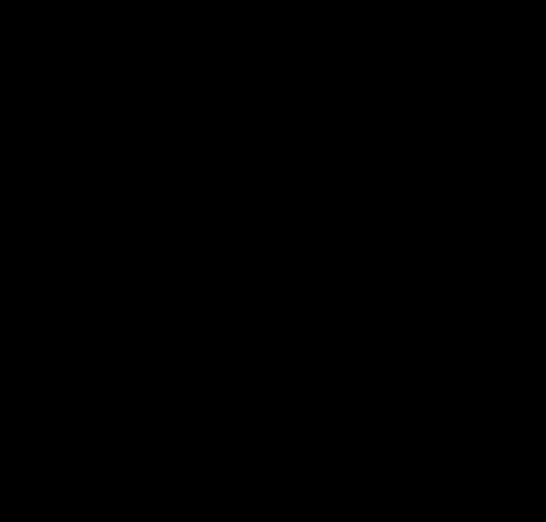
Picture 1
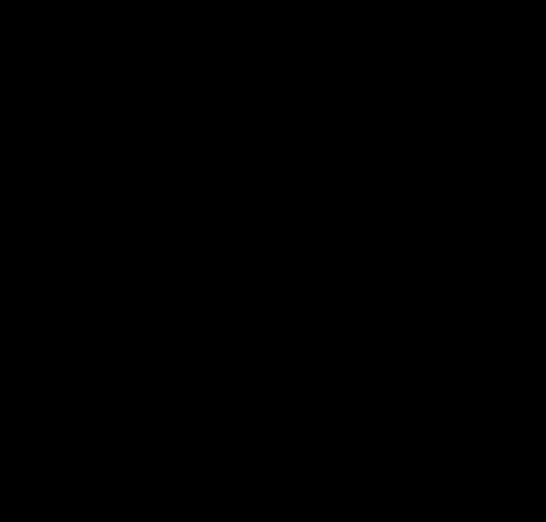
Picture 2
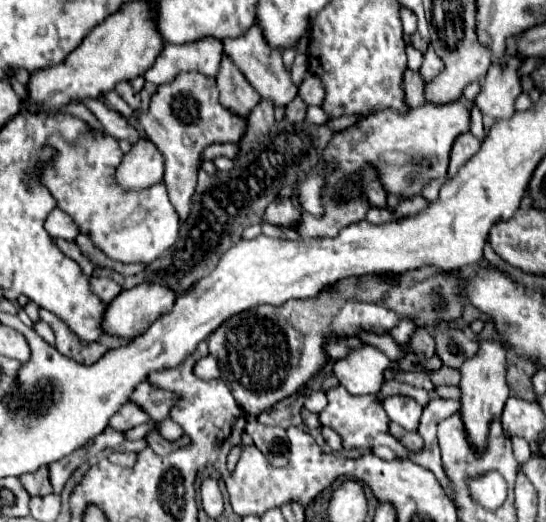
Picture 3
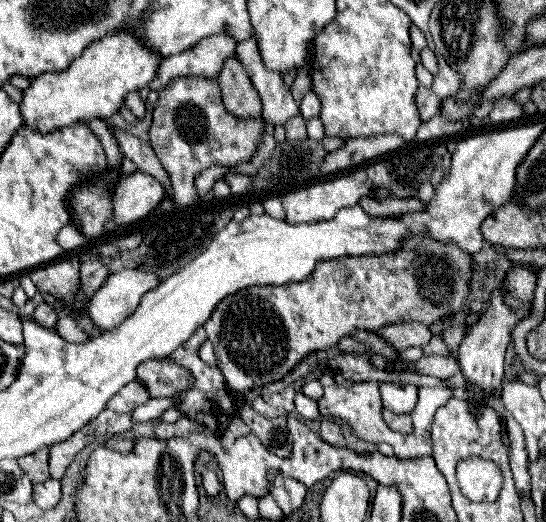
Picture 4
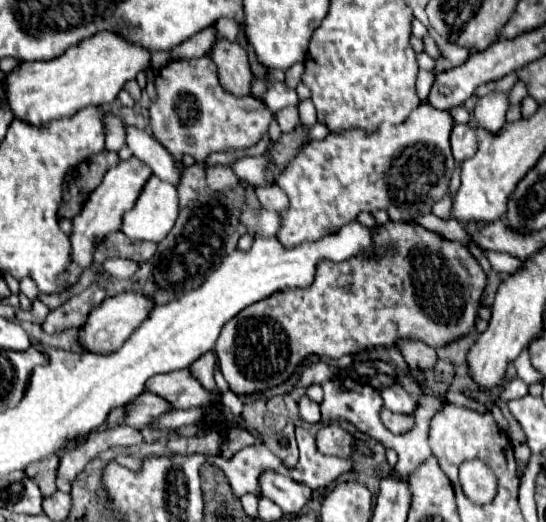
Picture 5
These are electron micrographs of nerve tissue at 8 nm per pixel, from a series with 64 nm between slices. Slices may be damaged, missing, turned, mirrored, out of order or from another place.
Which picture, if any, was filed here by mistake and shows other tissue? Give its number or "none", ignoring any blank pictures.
none

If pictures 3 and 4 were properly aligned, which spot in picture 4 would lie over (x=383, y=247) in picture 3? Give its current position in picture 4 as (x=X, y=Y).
(x=379, y=234)

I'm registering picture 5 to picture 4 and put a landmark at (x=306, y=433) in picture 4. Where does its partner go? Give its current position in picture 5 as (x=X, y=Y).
(x=309, y=441)

